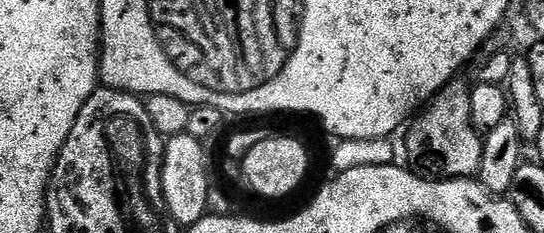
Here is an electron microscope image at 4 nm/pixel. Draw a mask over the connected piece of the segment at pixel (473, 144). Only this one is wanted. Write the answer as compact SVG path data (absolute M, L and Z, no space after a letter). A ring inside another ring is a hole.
M456 80L443 87L410 126L407 154L411 157L410 165L416 171L443 178L475 178L478 175L484 135L476 130L471 119L471 86L468 83Z

